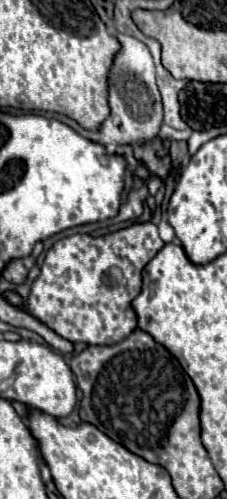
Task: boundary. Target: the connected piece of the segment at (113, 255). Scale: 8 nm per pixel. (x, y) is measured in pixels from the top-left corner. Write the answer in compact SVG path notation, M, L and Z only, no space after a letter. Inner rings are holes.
M152 222L134 224L130 228L106 234L102 238L92 238L88 234L74 234L54 242L48 250L40 276L32 282L28 300L22 300L24 312L44 322L56 334L70 342L86 342L86 344L118 344L126 336L138 328L138 318L132 310L132 300L140 294L142 286L142 270L154 258L154 254L164 246L162 238L158 236L158 228Z

